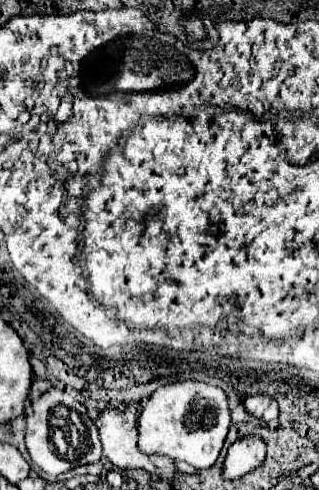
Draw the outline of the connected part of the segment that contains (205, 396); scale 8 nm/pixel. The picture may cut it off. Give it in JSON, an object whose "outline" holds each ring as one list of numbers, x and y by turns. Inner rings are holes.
{"outline":[[193,380,167,384,151,394,139,414,139,450,145,454,161,454,173,460,183,460,199,470,211,468,225,442,229,424,231,416,227,408,227,398,221,388],[197,408,213,414,213,422,205,422,203,418,199,420,197,416,193,416],[189,416,193,416,195,422,187,422]]}

